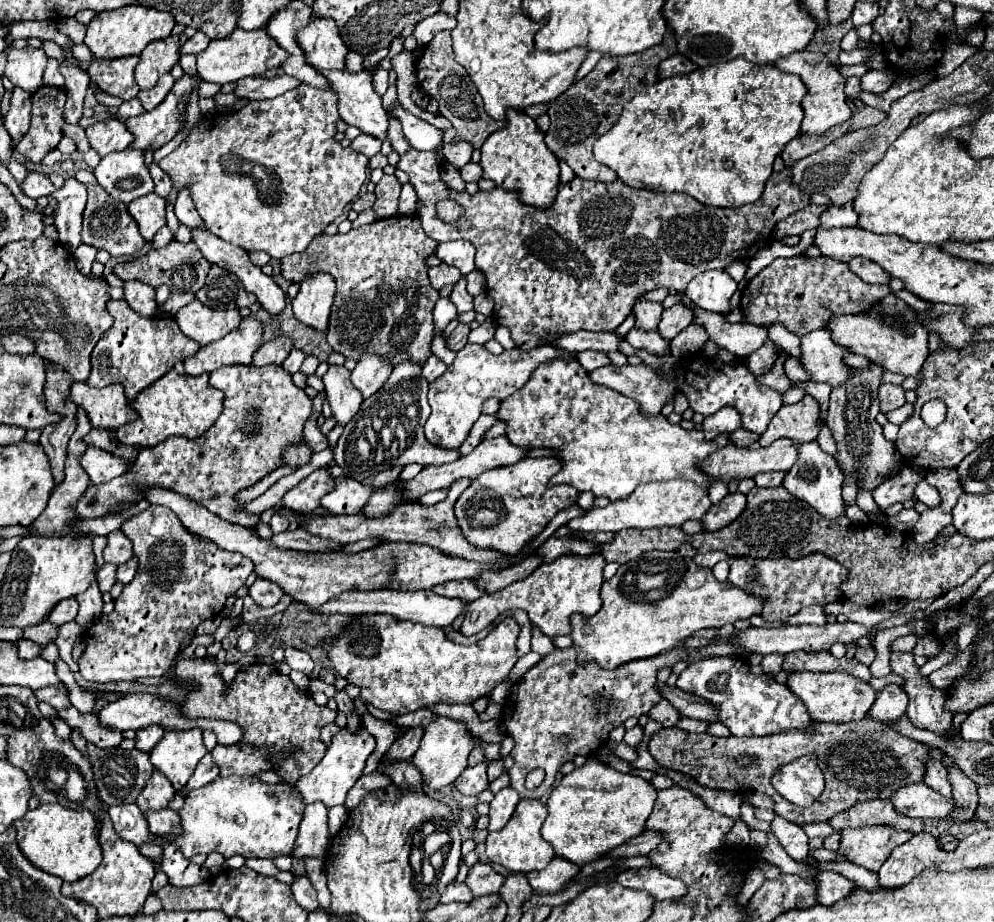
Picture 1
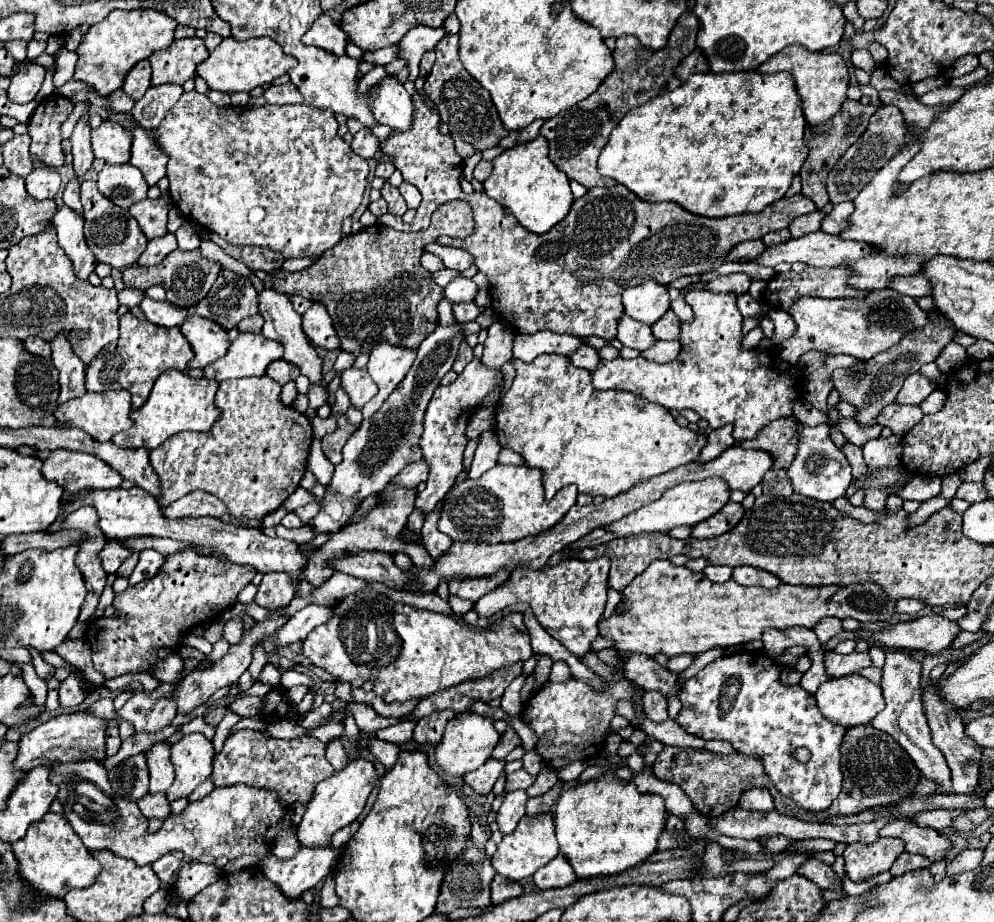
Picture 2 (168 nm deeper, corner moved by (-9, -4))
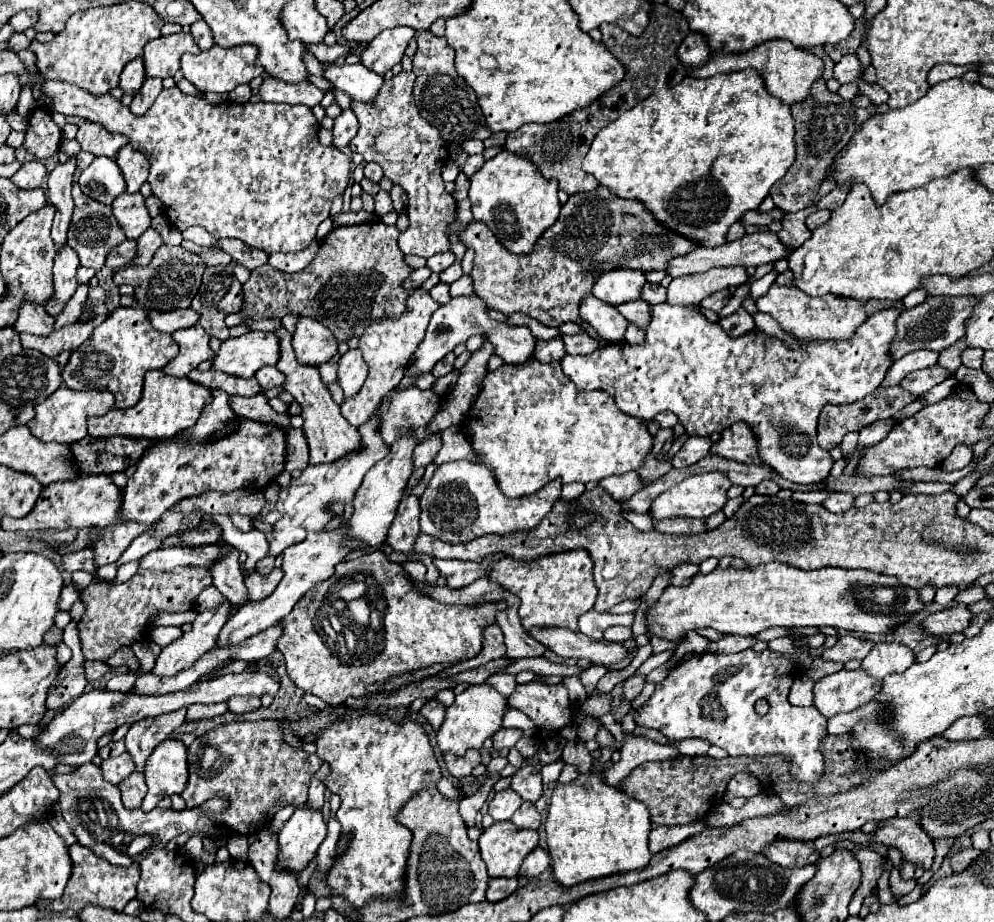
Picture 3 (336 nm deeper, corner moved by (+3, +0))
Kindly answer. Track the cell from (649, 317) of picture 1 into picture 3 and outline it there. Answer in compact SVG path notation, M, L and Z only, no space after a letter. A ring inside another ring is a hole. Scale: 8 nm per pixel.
M610 269L596 279L592 295L610 305L620 305L630 299L640 299L640 289L644 283L646 277L642 271Z

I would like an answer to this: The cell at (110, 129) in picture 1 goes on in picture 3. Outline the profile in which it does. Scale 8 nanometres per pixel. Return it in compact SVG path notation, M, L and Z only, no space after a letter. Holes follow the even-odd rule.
M84 121L78 127L76 141L80 143L82 151L90 151L96 157L104 155L108 159L116 159L120 147L124 147L128 143L128 137L124 137L120 133L108 133L102 125L96 125L92 121Z

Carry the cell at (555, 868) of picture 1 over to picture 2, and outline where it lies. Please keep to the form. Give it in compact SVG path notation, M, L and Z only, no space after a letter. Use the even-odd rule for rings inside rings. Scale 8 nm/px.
M562 853L558 857L554 857L554 861L550 861L548 865L540 867L534 873L534 885L538 889L542 889L542 891L572 885L576 879L578 877L576 877L574 869L568 865L568 861L566 861L566 857Z

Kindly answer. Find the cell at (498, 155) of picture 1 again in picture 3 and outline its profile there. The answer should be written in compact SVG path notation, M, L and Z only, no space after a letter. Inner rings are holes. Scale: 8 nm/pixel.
M508 151L486 161L486 165L472 175L468 197L474 219L488 225L494 237L516 255L528 255L560 213L556 181L544 179L534 163Z

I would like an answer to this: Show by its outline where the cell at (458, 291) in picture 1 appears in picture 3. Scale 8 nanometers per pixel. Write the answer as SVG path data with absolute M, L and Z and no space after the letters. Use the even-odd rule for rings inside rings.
M438 283L438 285L434 285L432 289L430 289L430 295L432 295L432 299L436 299L440 305L444 305L444 303L448 303L450 301L450 295L448 295L448 289L450 289L450 285L448 283Z

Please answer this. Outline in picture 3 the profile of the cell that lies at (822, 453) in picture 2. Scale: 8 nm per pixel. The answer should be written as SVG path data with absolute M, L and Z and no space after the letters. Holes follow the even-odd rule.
M654 305L652 319L644 331L644 343L610 343L604 349L588 355L566 355L560 363L564 375L574 381L580 391L608 391L618 409L636 419L650 421L662 411L672 411L688 435L708 437L720 433L736 421L744 421L754 429L758 451L762 461L778 475L792 483L820 483L830 475L832 457L820 449L816 441L818 415L828 403L854 403L860 397L872 393L886 377L894 359L890 355L890 343L896 337L896 319L900 309L880 309L868 317L854 337L848 341L798 341L798 349L790 349L782 339L766 335L762 329L752 329L742 337L728 337L718 323L708 321L692 305Z

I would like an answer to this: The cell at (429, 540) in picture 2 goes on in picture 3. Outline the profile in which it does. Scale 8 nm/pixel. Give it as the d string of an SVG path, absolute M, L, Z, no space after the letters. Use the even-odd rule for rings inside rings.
M434 559L434 565L438 571L448 579L448 587L466 587L472 581L476 581L480 575L486 573L486 563L474 563L474 561L442 561Z

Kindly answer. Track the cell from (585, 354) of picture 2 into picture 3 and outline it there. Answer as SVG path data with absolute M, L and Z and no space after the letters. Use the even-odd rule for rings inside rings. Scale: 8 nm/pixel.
M560 337L550 339L550 341L542 341L536 339L536 349L534 349L534 357L542 363L550 363L550 361L560 361L564 357L564 343Z

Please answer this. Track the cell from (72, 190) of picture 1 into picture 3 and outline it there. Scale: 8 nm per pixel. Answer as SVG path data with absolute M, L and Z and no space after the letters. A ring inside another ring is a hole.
M66 245L66 249L62 249L56 259L54 259L54 289L56 289L56 297L52 297L52 301L48 301L48 305L44 307L48 315L58 317L64 309L64 305L68 303L68 299L74 295L78 283L76 283L76 269L80 267L80 261L76 257L76 253Z

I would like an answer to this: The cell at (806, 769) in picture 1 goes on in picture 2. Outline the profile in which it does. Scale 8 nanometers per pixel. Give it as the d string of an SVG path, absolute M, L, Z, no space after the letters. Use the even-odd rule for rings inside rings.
M752 651L752 653L734 653L734 655L720 657L720 659L712 661L712 663L708 663L708 665L696 675L696 677L684 681L684 685L682 685L682 689L680 689L682 711L680 711L678 723L682 725L682 729L686 729L686 731L692 733L692 735L698 735L698 737L702 737L702 739L726 739L726 741L732 743L732 747L734 747L736 751L740 751L740 753L752 753L752 755L756 755L756 757L762 757L766 773L770 775L774 787L776 787L782 795L786 795L788 799L792 799L794 803L798 803L798 805L800 805L802 809L806 809L806 811L826 811L826 809L832 805L832 801L838 797L840 787L842 787L842 771L840 771L840 741L842 741L846 729L840 727L840 725L834 725L834 723L830 723L826 717L822 717L822 713L820 713L818 707L816 707L816 699L814 699L808 691L804 691L800 685L784 685L784 683L780 683L780 679L778 679L780 671L782 671L782 667L780 667L772 657L768 657L768 655L760 653L760 651ZM796 747L808 747L808 749L810 749L810 753L812 753L810 763L800 765L796 759L790 757L790 753L792 753Z

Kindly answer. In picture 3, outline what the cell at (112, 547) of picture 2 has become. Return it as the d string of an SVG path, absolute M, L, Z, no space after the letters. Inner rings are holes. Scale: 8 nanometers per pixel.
M82 549L78 553L68 553L68 555L62 555L62 565L68 573L74 573L74 571L88 571L88 573L94 573L96 565L94 565L94 551L92 549Z

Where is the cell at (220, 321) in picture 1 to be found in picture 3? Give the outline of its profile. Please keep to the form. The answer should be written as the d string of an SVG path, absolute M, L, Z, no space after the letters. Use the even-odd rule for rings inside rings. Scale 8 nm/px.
M194 325L190 329L180 329L172 333L172 339L178 343L180 353L162 369L166 375L186 377L202 361L214 359L214 351L208 345L210 335L200 325Z

